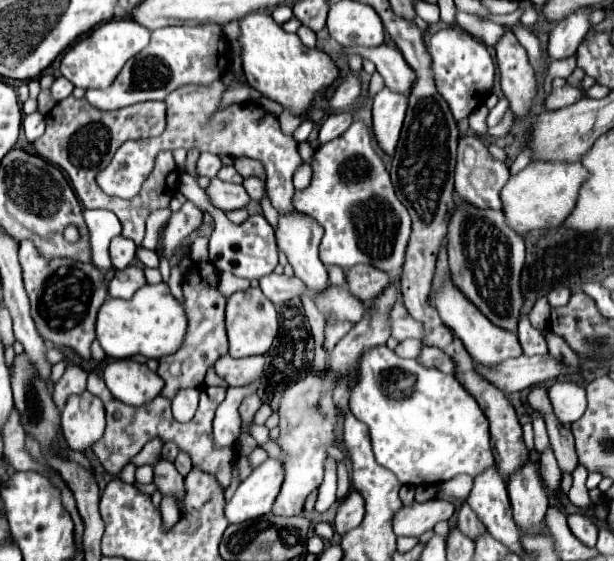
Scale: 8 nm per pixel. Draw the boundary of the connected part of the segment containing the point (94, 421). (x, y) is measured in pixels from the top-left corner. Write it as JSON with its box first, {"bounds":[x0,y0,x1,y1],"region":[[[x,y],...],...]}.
{"bounds":[62,391,104,453],"region":[[[86,391],[68,399],[62,411],[62,433],[70,449],[88,453],[92,443],[104,435],[104,427],[104,405],[98,397],[92,397]]]}

